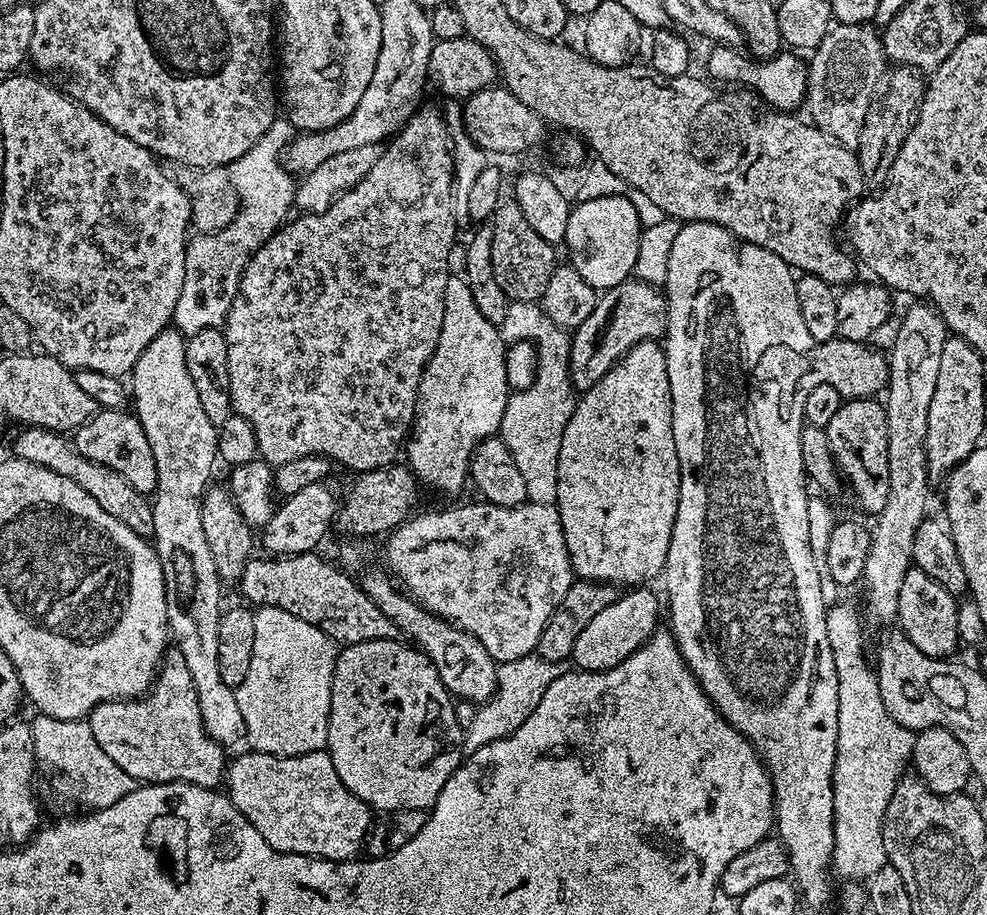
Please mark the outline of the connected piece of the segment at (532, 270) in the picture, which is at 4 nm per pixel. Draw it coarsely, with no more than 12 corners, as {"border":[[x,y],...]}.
{"border":[[515,198],[490,219],[494,278],[509,301],[539,301],[557,249]]}

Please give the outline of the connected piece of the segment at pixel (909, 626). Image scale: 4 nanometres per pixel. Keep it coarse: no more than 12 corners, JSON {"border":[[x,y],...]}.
{"border":[[908,569],[899,631],[922,654],[948,658],[961,643],[958,600]]}

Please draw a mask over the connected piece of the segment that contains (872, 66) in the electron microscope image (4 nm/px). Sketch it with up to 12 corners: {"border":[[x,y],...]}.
{"border":[[837,23],[811,53],[806,109],[844,148],[860,146],[881,33]]}

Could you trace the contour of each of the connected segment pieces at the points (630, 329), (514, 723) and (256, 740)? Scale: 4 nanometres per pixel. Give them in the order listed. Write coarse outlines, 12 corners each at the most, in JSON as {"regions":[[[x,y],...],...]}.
{"regions":[[[629,278],[571,333],[570,382],[589,392],[668,330],[657,285]],[[503,661],[492,697],[467,721],[470,753],[514,734],[565,661]],[[255,609],[235,688],[257,752],[328,746],[337,645]]]}

